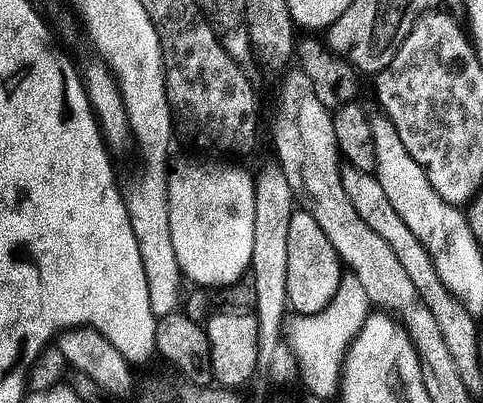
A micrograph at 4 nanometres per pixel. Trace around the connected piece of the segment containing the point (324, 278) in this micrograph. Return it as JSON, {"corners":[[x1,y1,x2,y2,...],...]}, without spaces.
{"corners":[[297,211,290,222,288,235,288,302,291,311,301,318,322,314,322,310,334,302,345,279,341,258,330,238,326,238,322,226,318,226,308,212]]}

